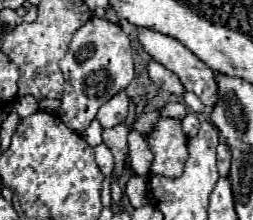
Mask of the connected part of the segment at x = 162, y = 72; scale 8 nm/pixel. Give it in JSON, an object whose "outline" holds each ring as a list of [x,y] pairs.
{"outline":[[[152,60],[150,64],[148,64],[148,74],[150,74],[150,80],[158,86],[158,88],[162,88],[162,90],[166,90],[166,92],[170,92],[170,94],[184,94],[184,86],[182,86],[182,82],[180,82],[180,78],[174,74],[174,72],[170,72],[168,68],[164,68],[160,62],[156,62],[156,60]]]}

